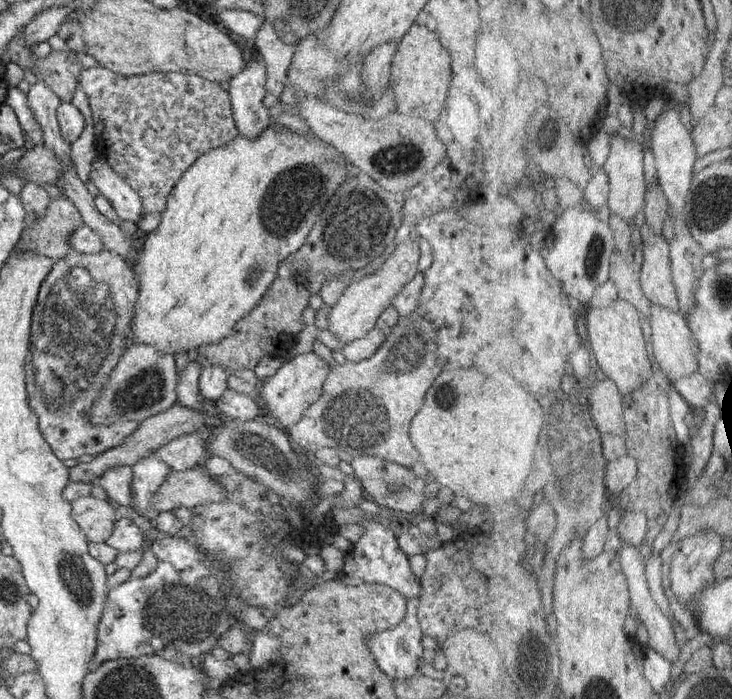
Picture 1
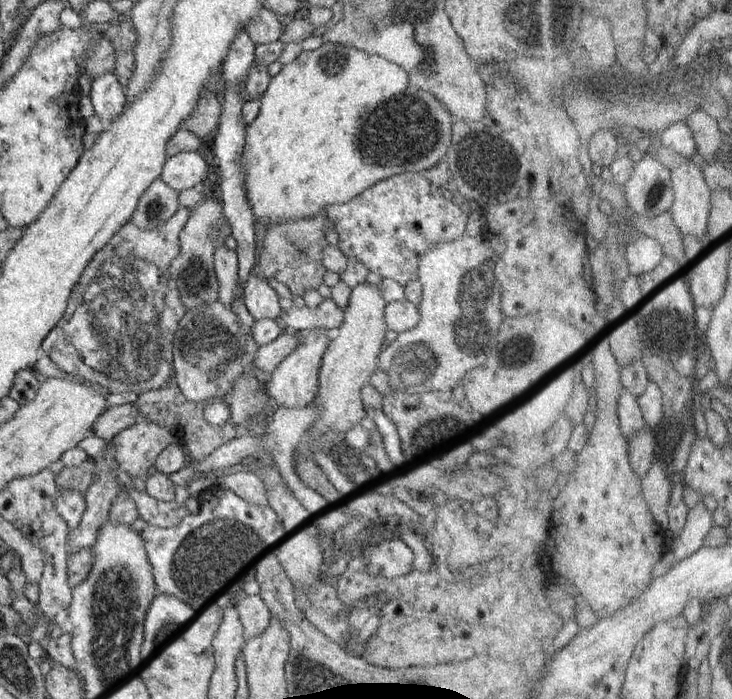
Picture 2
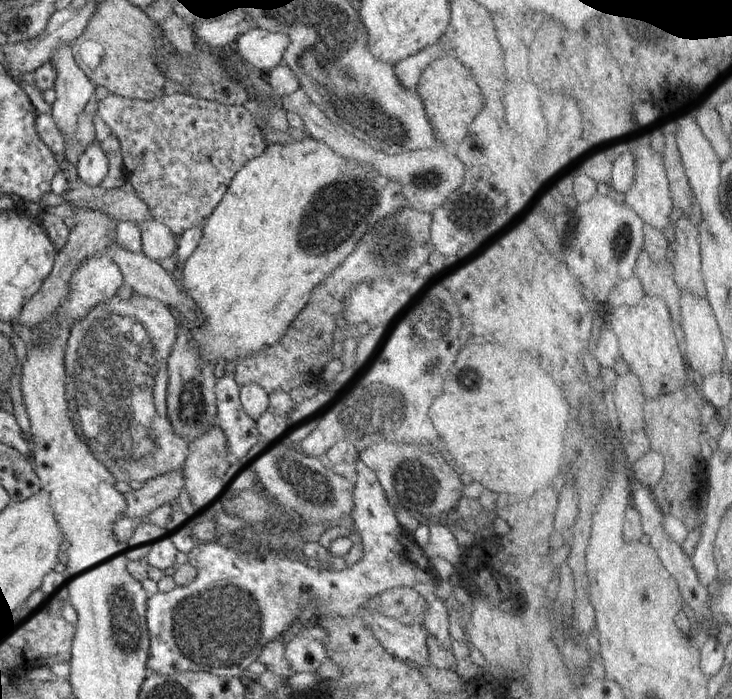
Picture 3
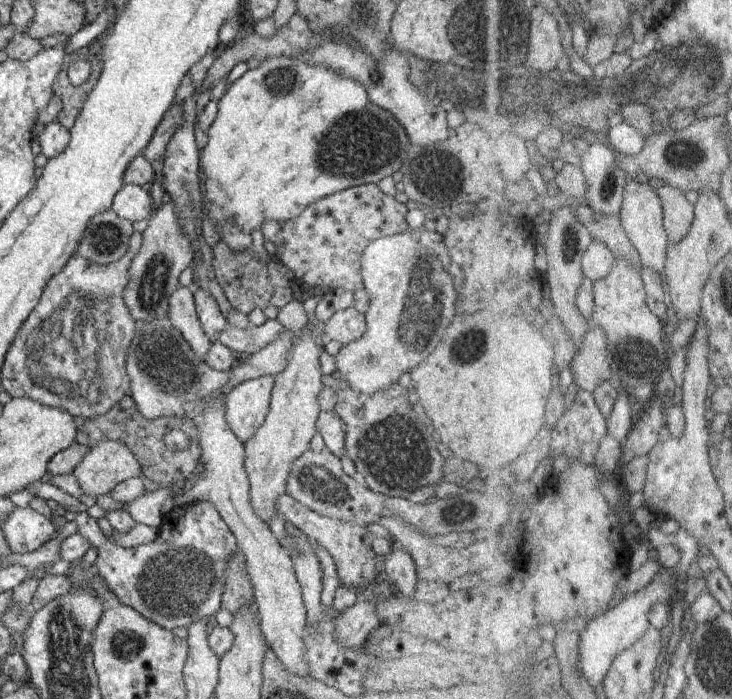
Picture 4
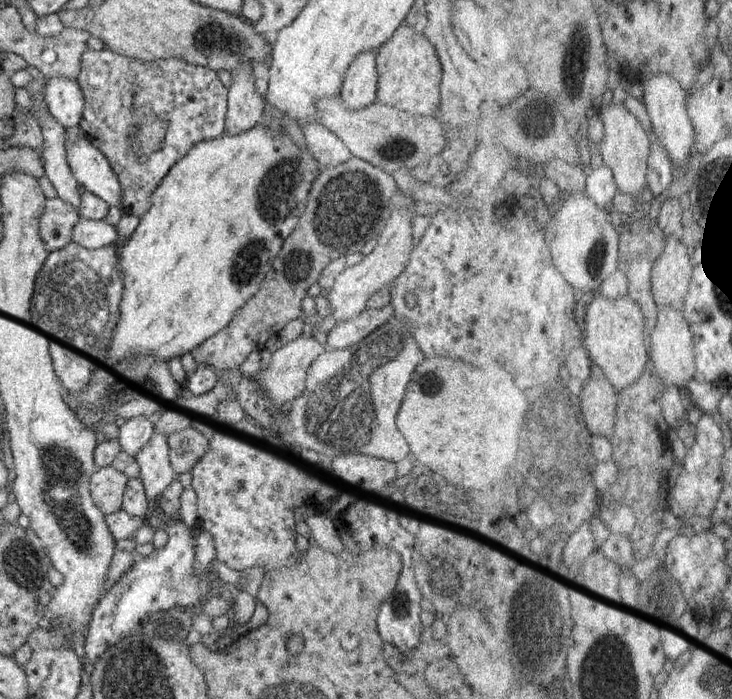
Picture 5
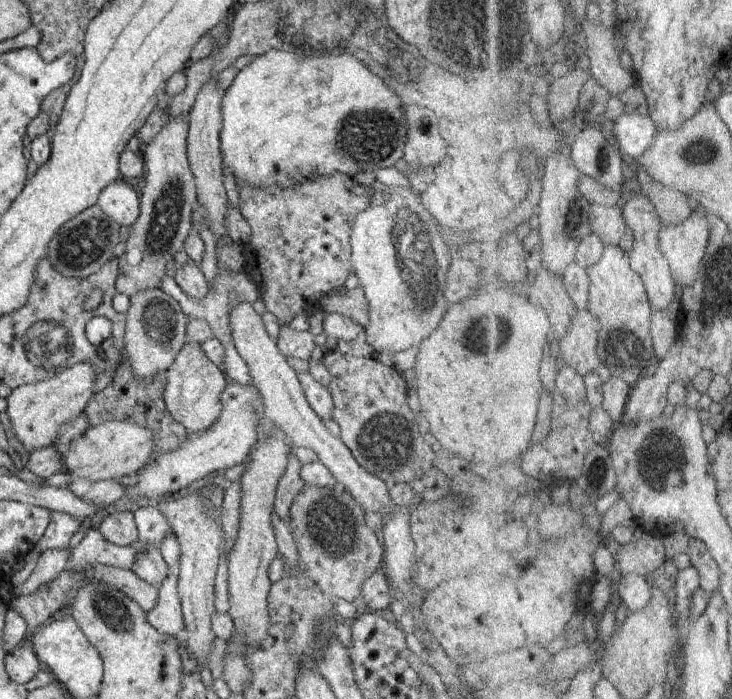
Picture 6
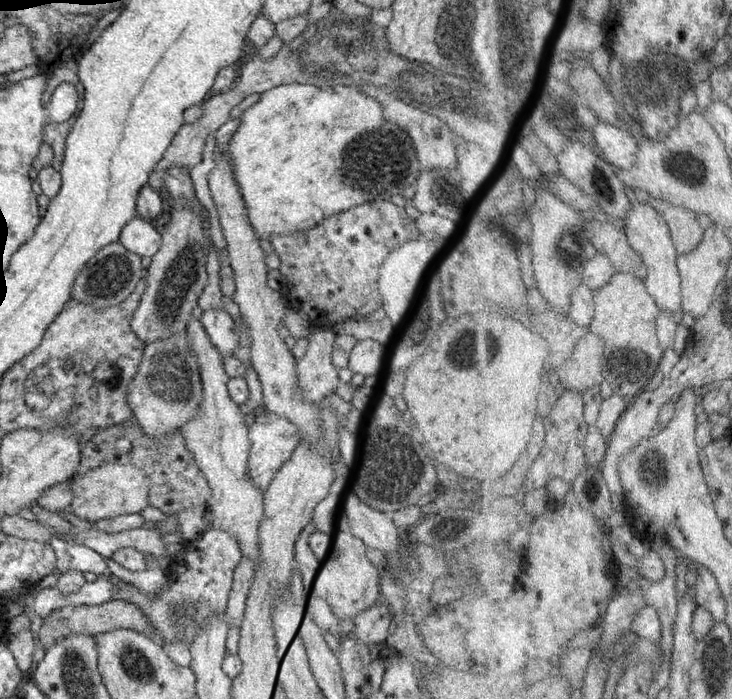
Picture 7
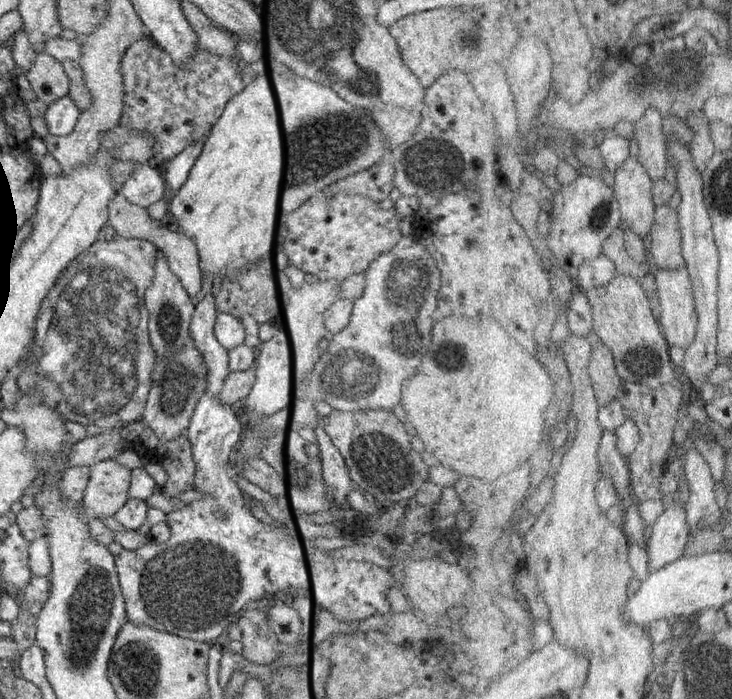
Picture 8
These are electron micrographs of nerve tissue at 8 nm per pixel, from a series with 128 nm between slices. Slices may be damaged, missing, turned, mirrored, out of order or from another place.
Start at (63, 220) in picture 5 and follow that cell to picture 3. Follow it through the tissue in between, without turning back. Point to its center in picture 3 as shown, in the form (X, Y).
(95, 231)

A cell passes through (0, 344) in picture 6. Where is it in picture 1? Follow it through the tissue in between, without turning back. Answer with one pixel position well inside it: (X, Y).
(83, 310)

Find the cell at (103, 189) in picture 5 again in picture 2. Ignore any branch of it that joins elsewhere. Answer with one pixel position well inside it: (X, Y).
(185, 170)

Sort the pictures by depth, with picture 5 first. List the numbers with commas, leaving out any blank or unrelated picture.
5, 1, 3, 8, 2, 4, 7, 6

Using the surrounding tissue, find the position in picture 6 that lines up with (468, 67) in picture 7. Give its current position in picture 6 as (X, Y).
(467, 59)

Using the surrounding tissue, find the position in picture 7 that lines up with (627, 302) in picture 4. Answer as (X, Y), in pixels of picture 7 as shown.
(631, 318)

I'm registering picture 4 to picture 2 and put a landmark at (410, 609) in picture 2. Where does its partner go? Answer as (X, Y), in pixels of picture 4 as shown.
(388, 638)

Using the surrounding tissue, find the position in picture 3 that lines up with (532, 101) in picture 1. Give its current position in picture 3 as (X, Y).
(559, 128)

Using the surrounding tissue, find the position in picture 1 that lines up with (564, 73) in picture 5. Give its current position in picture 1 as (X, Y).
(569, 89)

